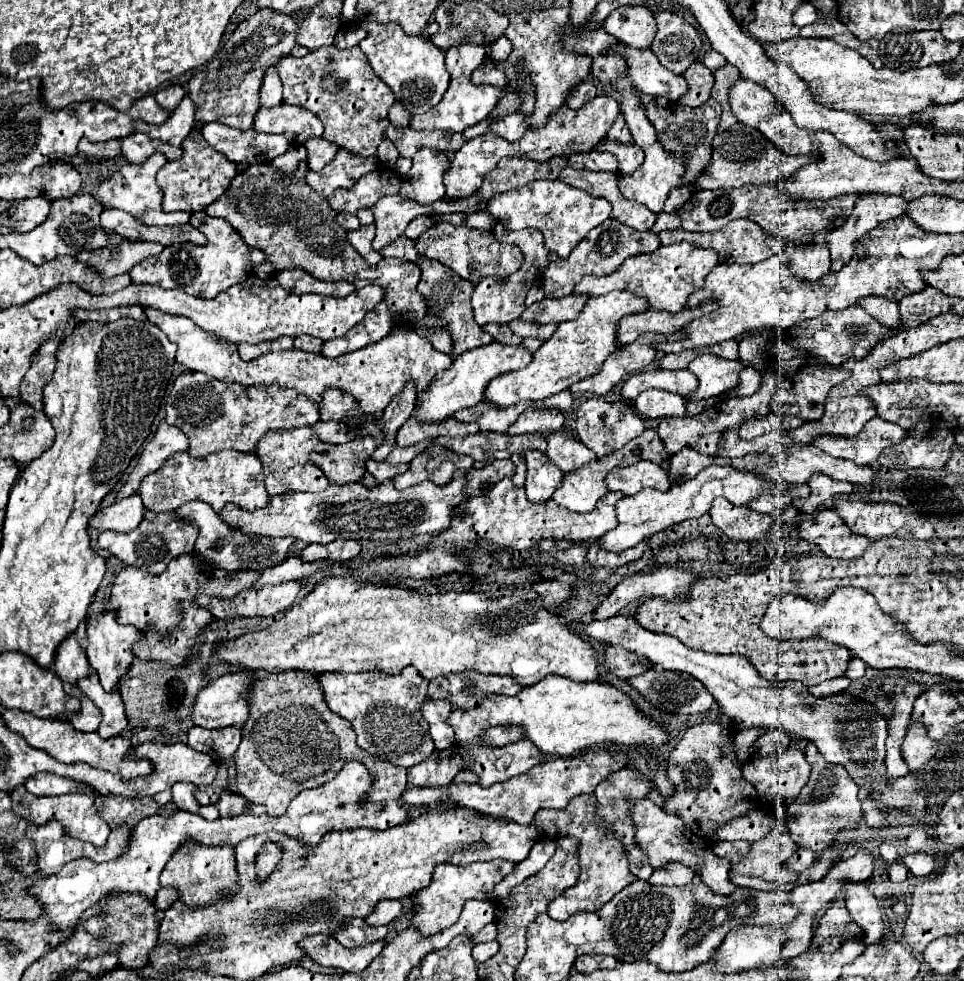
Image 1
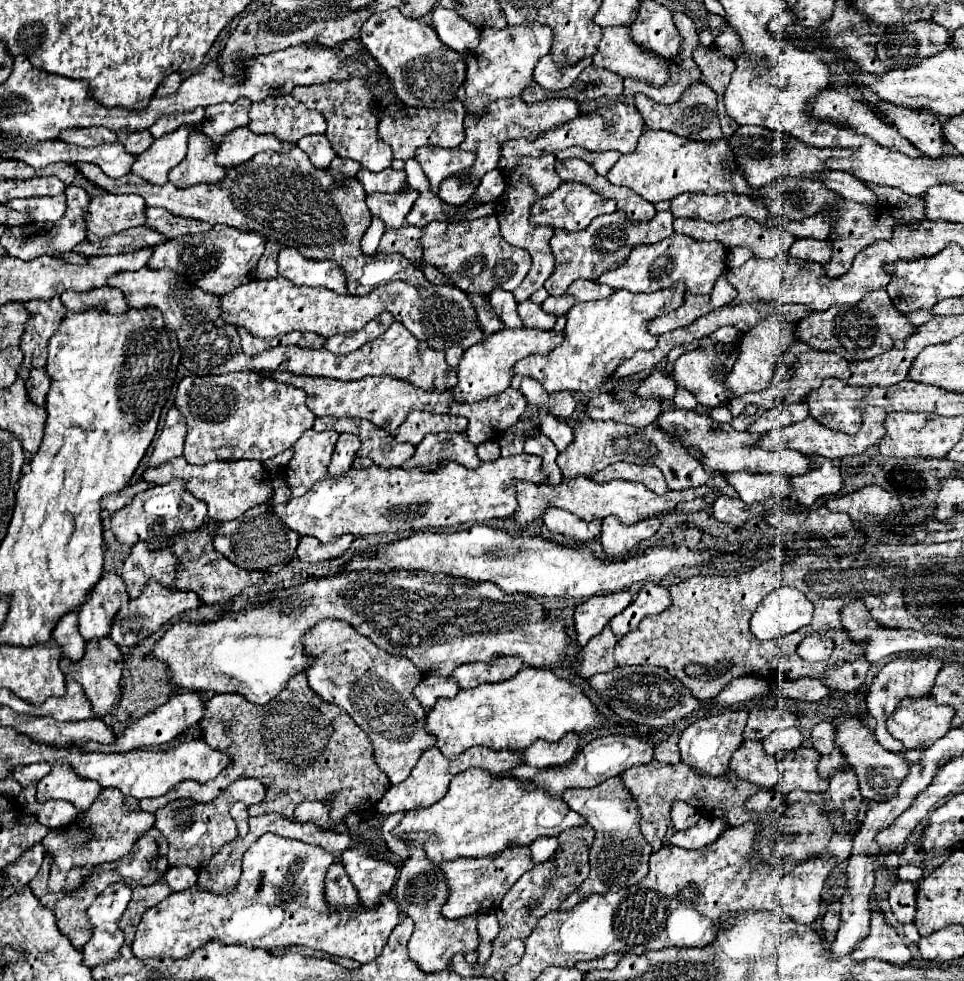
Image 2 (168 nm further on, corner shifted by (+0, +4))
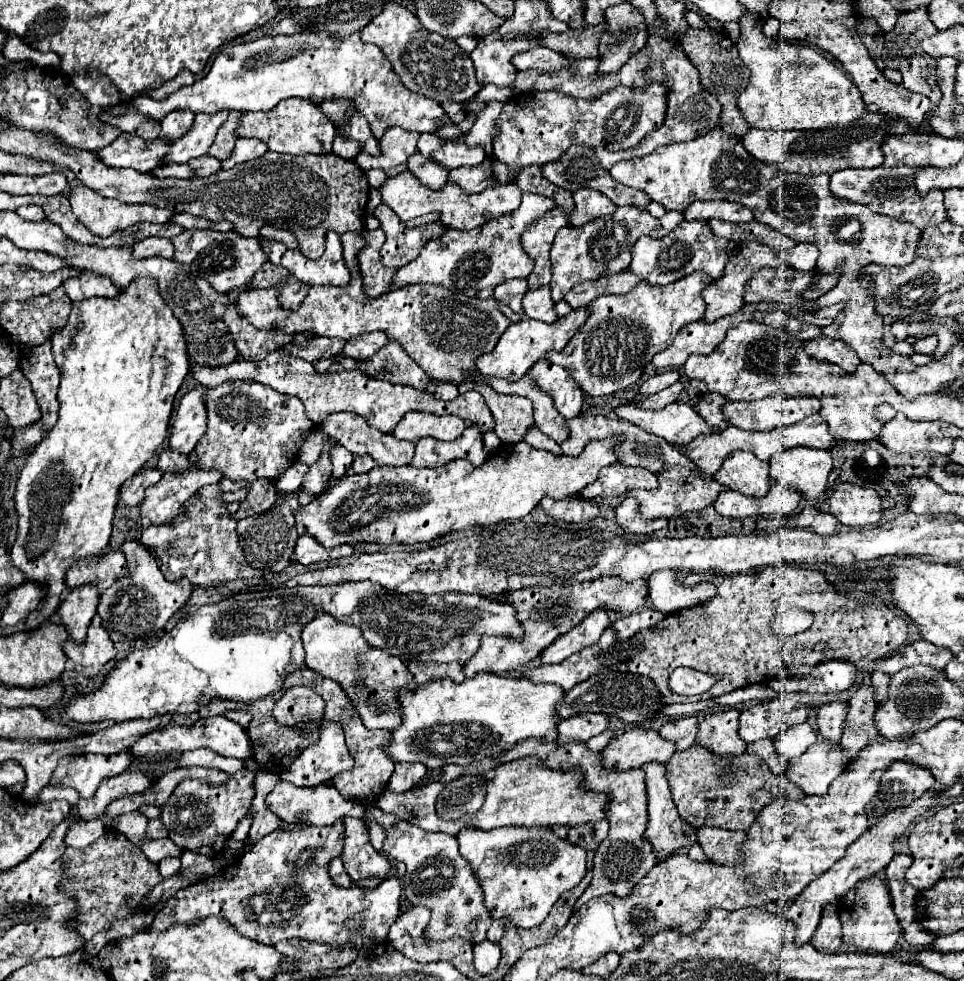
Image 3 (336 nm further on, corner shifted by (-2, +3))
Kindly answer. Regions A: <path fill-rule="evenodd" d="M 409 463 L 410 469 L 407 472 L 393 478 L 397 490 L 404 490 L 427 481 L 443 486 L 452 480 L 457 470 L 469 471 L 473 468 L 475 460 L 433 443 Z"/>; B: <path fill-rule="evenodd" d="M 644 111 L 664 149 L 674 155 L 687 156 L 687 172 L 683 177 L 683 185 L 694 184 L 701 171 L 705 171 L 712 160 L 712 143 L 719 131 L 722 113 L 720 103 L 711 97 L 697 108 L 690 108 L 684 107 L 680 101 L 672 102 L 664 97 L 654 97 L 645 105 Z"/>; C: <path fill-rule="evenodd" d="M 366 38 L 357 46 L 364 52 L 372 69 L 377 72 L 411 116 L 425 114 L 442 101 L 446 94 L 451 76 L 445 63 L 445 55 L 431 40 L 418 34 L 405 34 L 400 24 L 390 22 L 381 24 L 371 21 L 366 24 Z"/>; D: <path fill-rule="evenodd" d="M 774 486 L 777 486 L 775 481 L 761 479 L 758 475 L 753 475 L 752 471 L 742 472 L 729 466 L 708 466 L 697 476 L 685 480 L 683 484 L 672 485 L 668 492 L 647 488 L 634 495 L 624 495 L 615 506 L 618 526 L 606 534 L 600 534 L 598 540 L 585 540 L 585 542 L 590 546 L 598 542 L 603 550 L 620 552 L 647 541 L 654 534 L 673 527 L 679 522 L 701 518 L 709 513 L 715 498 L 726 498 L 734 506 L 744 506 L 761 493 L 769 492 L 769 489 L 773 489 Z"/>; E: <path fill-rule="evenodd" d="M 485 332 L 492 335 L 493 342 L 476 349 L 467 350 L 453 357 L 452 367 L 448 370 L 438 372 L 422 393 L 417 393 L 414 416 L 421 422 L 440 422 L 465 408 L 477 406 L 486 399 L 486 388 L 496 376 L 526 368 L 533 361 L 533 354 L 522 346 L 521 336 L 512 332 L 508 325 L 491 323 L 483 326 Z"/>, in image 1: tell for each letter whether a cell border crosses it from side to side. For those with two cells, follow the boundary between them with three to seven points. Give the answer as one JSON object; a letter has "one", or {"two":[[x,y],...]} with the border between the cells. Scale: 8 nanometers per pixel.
{"A":"one","B":"one","C":"one","D":"one","E":{"two":[[493,341],[511,345],[520,344]]}}

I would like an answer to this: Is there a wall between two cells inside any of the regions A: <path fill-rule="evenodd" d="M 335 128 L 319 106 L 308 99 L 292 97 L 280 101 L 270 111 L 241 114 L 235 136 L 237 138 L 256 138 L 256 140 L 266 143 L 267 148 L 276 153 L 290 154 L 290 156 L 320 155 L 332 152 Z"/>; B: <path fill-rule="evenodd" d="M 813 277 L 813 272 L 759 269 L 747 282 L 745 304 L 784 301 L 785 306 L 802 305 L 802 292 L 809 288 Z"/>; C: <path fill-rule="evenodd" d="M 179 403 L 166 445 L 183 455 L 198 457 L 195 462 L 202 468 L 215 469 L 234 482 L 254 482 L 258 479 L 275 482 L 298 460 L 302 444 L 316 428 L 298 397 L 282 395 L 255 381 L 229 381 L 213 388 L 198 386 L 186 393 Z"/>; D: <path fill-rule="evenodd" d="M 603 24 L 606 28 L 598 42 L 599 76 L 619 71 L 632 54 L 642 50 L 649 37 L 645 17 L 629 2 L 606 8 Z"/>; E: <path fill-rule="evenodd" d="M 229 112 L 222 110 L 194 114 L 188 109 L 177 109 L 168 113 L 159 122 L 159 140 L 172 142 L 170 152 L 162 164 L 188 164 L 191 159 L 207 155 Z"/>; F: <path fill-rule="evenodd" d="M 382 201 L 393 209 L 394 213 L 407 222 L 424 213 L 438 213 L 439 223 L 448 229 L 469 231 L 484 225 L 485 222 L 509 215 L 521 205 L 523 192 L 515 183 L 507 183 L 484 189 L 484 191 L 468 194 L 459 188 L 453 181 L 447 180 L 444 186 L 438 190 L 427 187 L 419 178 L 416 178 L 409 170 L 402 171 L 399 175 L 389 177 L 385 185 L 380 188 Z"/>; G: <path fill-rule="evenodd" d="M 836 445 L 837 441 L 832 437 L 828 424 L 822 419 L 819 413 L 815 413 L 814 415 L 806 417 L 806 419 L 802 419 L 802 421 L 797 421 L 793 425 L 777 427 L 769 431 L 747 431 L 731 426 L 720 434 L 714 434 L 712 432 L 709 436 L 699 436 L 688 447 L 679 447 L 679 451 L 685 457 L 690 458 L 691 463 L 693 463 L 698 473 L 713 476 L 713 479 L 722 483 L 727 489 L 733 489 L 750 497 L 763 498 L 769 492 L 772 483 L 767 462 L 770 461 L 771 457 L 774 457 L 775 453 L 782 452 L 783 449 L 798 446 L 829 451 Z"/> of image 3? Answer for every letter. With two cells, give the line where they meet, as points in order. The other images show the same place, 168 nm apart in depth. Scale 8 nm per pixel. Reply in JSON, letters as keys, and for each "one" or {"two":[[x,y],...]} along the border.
{"A":"one","B":"one","C":{"two":[[208,388],[204,394],[207,412],[206,430],[195,444],[192,451],[193,454]]},"D":"one","E":{"two":[[195,114],[186,132],[172,142]]},"F":"one","G":{"two":[[766,462],[746,450],[734,451],[720,464],[713,476]]}}

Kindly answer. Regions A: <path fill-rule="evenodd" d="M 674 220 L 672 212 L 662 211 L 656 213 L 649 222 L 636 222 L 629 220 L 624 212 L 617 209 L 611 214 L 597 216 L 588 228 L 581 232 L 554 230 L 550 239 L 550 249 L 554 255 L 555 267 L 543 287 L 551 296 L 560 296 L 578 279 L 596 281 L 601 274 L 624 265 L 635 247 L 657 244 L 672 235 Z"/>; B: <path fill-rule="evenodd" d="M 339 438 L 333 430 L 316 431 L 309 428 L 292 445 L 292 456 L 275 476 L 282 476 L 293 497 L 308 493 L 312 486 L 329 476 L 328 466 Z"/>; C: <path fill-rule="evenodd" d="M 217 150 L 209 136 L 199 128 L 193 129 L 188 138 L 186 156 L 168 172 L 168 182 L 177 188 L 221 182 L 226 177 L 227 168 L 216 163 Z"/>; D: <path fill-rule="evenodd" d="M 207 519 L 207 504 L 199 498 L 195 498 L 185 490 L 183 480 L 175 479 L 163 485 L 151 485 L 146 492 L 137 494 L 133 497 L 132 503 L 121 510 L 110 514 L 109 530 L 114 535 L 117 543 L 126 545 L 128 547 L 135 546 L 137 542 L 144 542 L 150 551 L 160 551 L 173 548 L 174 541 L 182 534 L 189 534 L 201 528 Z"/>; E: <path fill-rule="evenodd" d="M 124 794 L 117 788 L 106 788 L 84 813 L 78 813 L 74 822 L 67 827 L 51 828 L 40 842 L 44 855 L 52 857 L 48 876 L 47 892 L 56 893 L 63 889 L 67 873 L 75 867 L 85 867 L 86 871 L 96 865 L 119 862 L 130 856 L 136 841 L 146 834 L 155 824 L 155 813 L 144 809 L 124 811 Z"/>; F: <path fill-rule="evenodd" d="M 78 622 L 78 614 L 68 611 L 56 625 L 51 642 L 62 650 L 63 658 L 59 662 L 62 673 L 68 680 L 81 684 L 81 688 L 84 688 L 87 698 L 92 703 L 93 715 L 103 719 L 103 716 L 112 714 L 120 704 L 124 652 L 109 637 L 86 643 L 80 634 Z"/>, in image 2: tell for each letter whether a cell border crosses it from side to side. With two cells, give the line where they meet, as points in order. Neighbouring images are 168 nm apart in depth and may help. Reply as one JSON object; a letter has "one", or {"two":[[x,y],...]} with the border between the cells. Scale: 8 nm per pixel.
{"A":"one","B":"one","C":"one","D":"one","E":"one","F":{"two":[[87,643],[83,655],[78,660],[72,662],[67,657],[63,657]]}}

